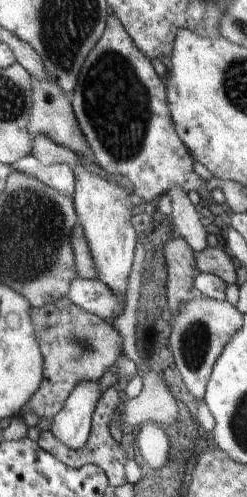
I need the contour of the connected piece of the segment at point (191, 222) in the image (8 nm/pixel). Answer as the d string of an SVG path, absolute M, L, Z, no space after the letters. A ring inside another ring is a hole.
M173 187L168 192L172 202L174 234L181 237L195 253L203 252L207 247L207 231L201 221L197 209L189 200L188 194L179 187Z

